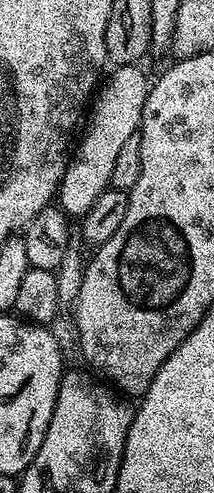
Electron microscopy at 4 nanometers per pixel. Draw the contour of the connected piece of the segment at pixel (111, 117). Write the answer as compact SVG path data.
M133 63L116 66L115 72L108 79L106 76L94 92L89 118L86 120L87 128L86 123L82 128L83 140L80 141L79 148L78 143L74 148L57 192L58 206L68 216L81 217L90 209L93 201L97 201L97 197L101 197L101 193L111 186L113 161L117 161L125 141L129 141L129 137L138 132L149 90L149 78L141 68L142 66Z

